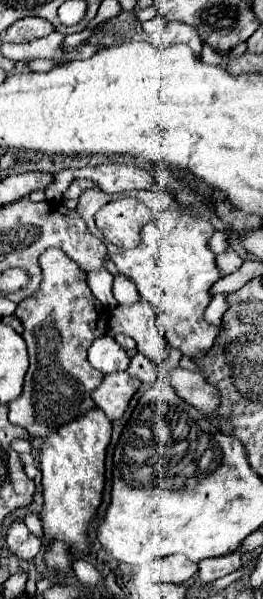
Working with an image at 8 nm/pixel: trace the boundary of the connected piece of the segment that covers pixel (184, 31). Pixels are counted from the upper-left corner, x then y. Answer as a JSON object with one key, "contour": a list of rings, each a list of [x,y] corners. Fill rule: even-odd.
{"contour":[[[170,21],[160,33],[152,33],[150,41],[158,47],[168,47],[172,43],[186,43],[196,55],[200,55],[200,45],[202,45],[198,31],[194,27],[182,25],[178,21]]]}

